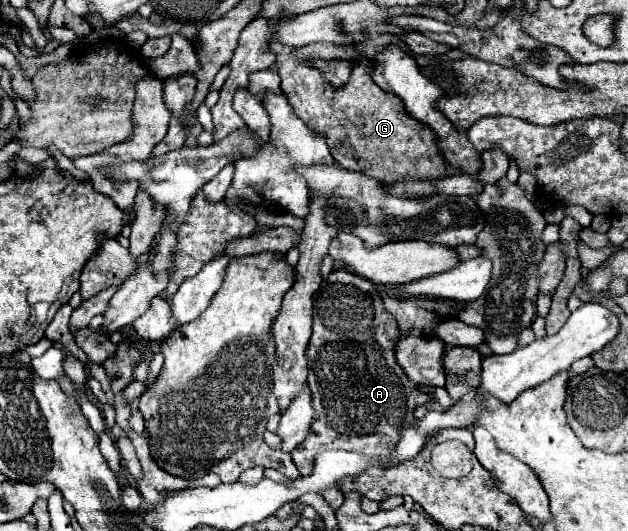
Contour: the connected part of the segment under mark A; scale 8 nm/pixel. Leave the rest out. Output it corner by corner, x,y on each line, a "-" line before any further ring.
347,270
331,272
313,298
313,336
307,348
309,388
313,398
315,422
309,436
291,452
291,458
301,474
311,474
315,456
323,450
353,450
371,458
387,458
393,450
403,426
415,422
415,408
435,400
431,394
421,392
419,384
411,382
395,358
395,342
401,332
395,318
385,310
381,300
381,288
367,278
361,278

